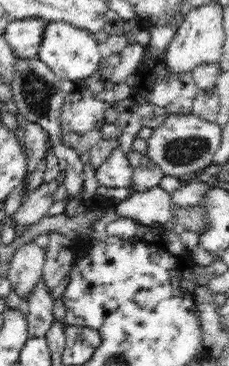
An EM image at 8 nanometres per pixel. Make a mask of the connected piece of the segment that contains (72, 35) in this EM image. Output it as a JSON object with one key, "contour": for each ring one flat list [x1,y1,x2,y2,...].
{"contour":[[47,20,42,30,37,58,61,80,78,82,98,70,101,57,94,34,63,21]]}

